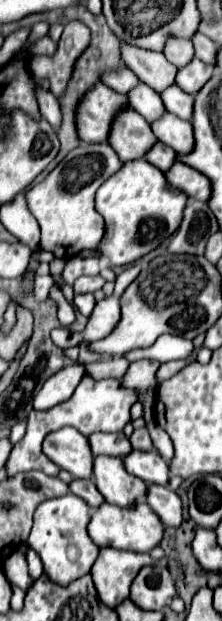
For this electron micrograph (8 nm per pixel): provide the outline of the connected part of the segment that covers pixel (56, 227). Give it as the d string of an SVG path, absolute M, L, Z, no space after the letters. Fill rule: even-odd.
M80 145L64 157L64 161L38 185L26 193L28 209L42 229L42 249L52 251L56 257L74 257L82 249L96 247L104 237L104 219L94 209L94 195L98 187L120 171L124 163L118 153L108 145Z

